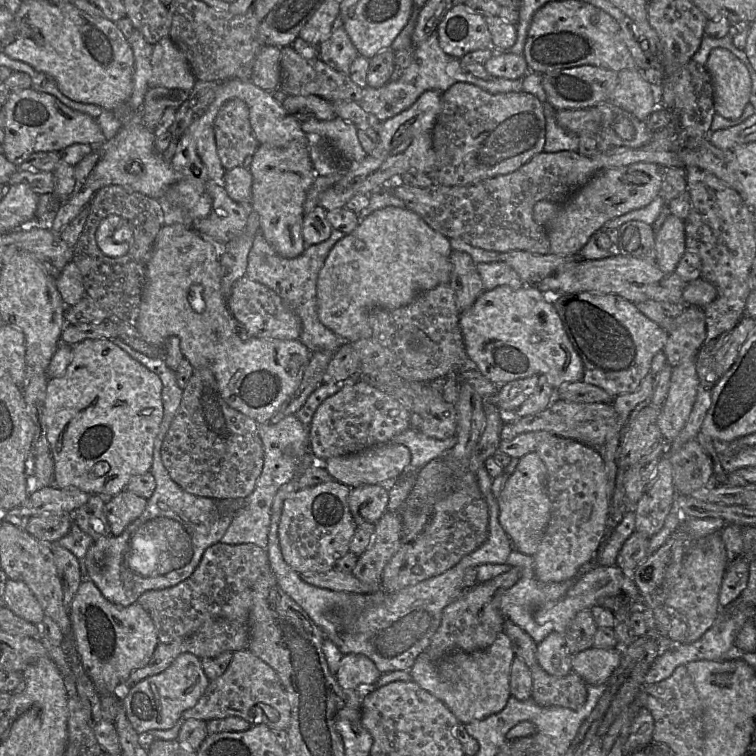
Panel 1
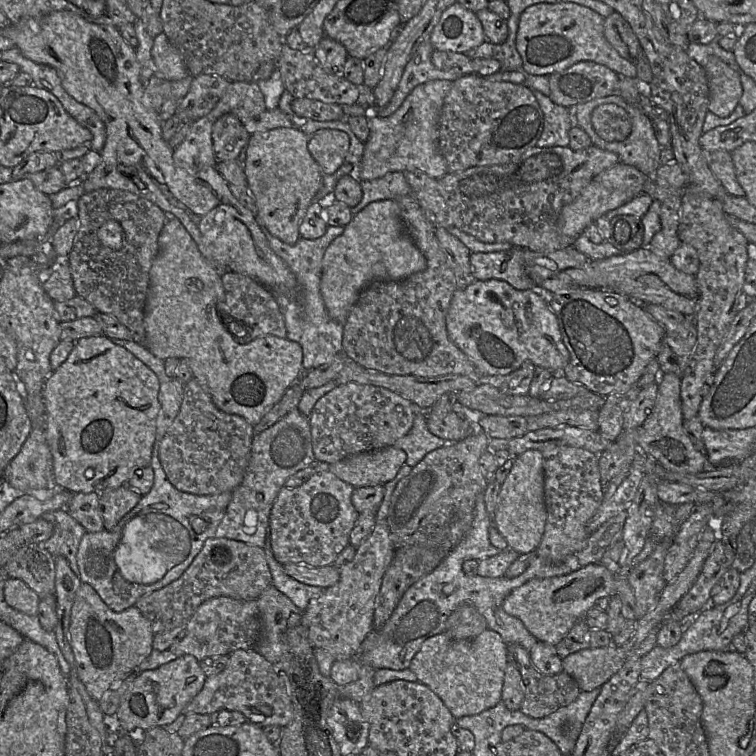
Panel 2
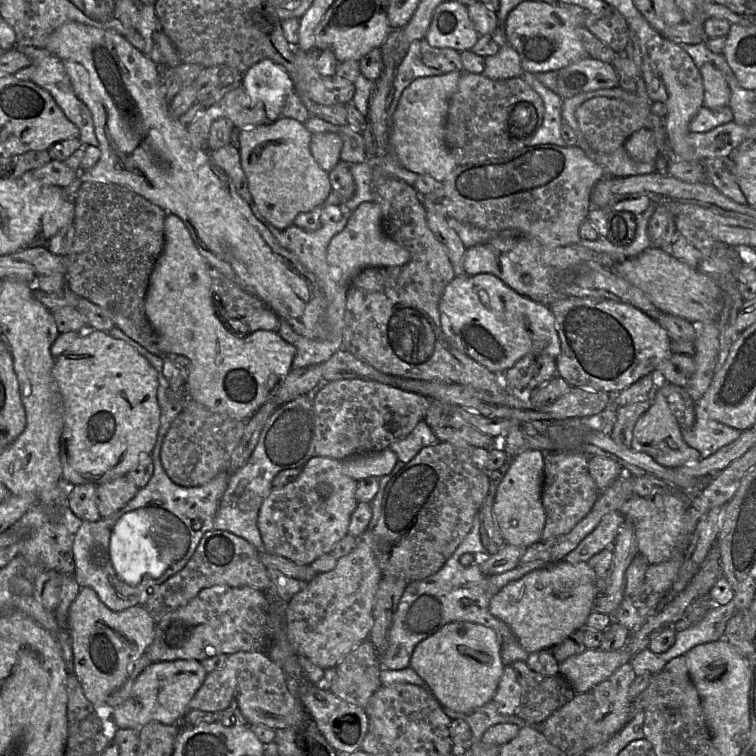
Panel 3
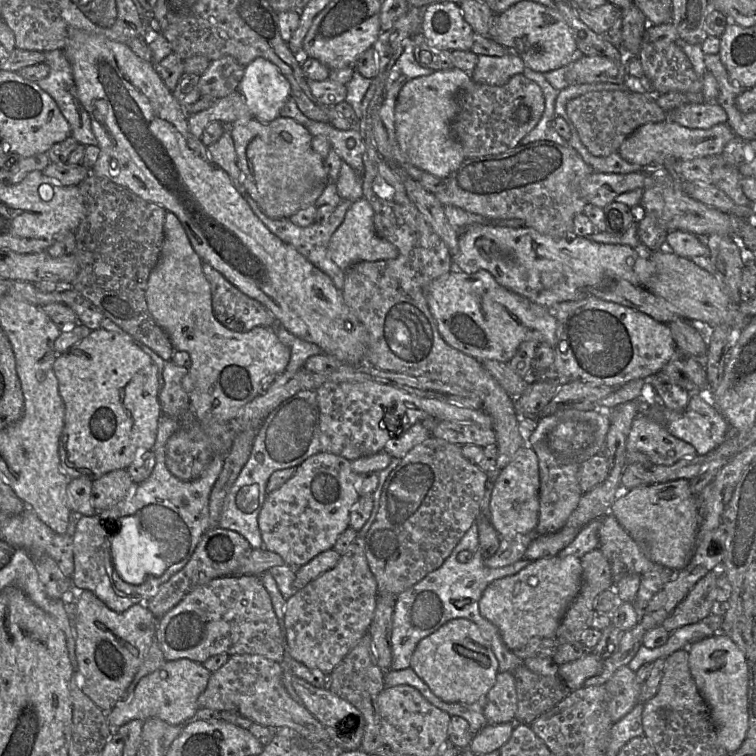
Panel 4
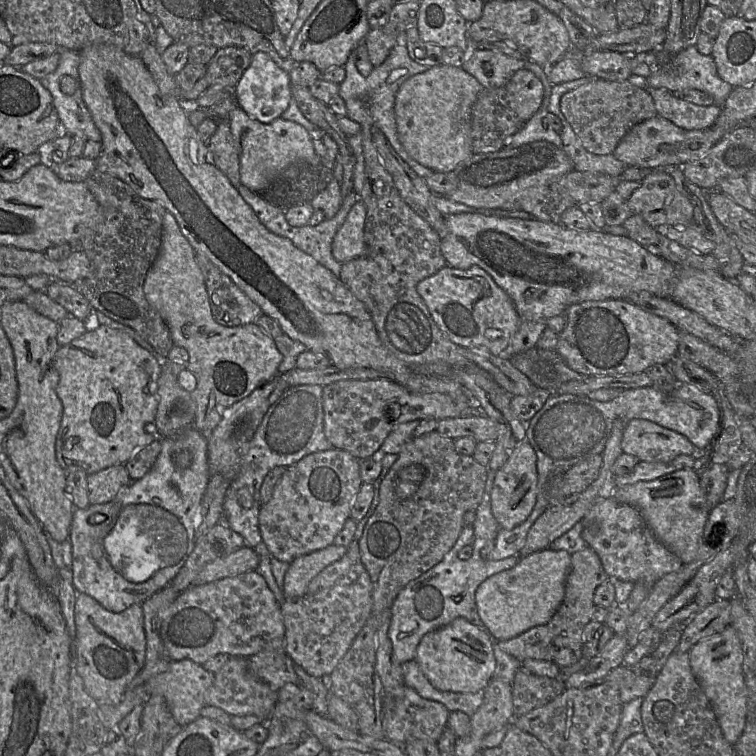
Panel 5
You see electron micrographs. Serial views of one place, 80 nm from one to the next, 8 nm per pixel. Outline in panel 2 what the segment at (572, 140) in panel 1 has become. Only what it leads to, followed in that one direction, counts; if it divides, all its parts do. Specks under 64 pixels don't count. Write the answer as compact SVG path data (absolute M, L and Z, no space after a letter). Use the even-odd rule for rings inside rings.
M532 90L544 114L544 127L536 147L568 147L569 130L575 125L568 108L552 102L537 90Z

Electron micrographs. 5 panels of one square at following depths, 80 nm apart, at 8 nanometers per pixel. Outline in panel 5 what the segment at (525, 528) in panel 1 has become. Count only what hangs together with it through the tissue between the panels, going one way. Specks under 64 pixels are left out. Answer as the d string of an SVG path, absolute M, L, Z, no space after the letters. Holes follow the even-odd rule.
M525 440L518 444L506 463L496 472L491 490L491 510L500 528L511 530L531 514L537 498L536 454Z

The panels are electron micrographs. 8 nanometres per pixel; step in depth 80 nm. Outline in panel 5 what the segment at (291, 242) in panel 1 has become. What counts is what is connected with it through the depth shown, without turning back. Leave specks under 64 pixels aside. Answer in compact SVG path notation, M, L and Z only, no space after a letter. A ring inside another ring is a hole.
M239 106L230 111L227 121L239 156L241 184L254 193L261 194L281 171L292 164L322 164L309 132L296 122L279 117L263 124L248 116Z

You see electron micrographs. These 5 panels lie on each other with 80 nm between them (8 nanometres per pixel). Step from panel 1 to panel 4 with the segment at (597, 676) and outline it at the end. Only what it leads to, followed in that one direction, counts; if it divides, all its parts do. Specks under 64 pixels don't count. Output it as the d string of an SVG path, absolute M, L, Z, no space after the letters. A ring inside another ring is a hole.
M591 651L579 659L558 666L558 675L571 690L584 687L587 679L599 675L603 669L603 659Z

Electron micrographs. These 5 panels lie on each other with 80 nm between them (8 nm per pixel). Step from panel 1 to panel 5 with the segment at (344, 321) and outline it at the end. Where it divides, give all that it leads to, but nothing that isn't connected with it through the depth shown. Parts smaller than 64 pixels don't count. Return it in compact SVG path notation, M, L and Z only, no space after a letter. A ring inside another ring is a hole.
M356 201L332 241L332 255L340 264L367 253L364 239L365 218L364 203Z

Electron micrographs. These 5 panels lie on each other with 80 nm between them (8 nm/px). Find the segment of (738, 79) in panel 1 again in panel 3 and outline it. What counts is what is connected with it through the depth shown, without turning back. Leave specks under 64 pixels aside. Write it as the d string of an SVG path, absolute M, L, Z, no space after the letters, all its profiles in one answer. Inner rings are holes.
M713 64L700 68L704 86L704 106L710 109L728 107L731 91L724 75Z

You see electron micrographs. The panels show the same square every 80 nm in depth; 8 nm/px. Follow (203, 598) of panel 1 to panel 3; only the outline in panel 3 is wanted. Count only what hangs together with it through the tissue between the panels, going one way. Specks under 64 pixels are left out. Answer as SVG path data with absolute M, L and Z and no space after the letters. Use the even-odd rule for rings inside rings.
M212 529L203 535L186 566L155 587L143 607L157 624L187 605L202 590L219 585L250 587L265 592L272 587L272 582L267 568L260 561L260 552L253 545L230 532Z

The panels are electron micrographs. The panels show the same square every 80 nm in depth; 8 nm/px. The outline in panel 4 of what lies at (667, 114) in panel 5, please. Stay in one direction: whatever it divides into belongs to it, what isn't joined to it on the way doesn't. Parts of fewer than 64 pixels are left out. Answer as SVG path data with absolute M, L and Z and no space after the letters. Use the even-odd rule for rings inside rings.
M717 103L684 104L668 113L668 119L690 129L709 129L725 124L728 116Z

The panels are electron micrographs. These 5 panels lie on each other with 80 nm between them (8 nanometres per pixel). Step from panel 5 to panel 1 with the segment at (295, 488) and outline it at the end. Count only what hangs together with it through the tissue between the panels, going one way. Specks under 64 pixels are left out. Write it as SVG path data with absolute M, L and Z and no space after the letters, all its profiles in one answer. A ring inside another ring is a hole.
M336 480L299 489L283 504L278 536L280 549L285 562L299 574L306 572L327 572L336 567L337 562L350 551L350 543L357 524L350 512L348 498L351 488Z

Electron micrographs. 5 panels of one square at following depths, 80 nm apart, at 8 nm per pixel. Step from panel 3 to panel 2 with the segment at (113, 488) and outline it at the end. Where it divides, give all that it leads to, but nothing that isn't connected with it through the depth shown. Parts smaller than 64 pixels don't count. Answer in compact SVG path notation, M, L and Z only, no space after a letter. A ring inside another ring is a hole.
M128 484L99 492L99 507L104 528L112 530L140 501L142 495Z

